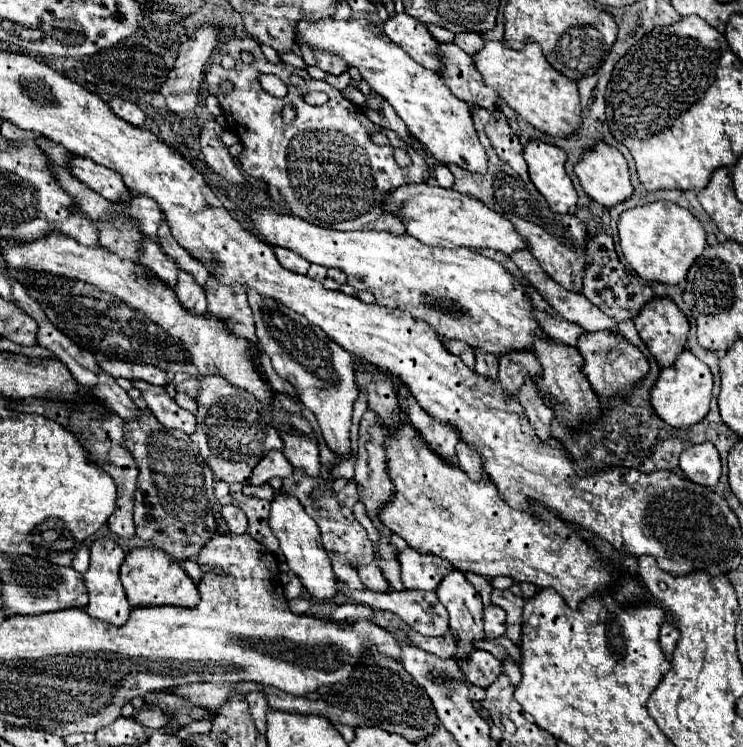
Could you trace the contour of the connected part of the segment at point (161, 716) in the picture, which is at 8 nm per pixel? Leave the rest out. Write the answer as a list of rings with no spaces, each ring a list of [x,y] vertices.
[[[143,709],[135,715],[135,721],[139,721],[145,729],[163,729],[169,725],[169,719],[165,719],[165,713],[161,709]]]

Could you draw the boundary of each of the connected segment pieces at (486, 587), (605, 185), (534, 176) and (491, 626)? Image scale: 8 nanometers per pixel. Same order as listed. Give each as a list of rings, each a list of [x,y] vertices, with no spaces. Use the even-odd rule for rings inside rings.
[[[467,573],[465,577],[477,589],[477,593],[481,595],[483,605],[489,605],[491,603],[491,585],[489,585],[489,581],[485,577],[475,577],[475,573]]]
[[[603,141],[581,157],[575,165],[575,175],[589,199],[607,209],[623,203],[633,193],[625,157]]]
[[[529,141],[525,145],[525,161],[533,185],[547,199],[549,207],[555,213],[569,213],[577,205],[577,193],[565,173],[565,151],[543,141]]]
[[[489,605],[485,607],[483,613],[483,621],[485,621],[485,639],[497,639],[501,635],[505,635],[505,611],[497,605]]]

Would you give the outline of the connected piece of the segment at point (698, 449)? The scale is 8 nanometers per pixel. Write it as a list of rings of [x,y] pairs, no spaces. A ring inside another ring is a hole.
[[[699,443],[685,449],[679,467],[687,479],[705,487],[715,487],[721,477],[721,459],[711,443]]]

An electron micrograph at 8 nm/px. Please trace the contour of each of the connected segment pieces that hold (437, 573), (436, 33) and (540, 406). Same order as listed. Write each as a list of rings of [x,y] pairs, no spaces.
[[[411,547],[399,551],[401,563],[401,581],[407,589],[421,589],[421,591],[435,591],[441,579],[453,569],[449,561],[441,557],[421,555]]]
[[[427,24],[427,28],[429,29],[429,32],[437,39],[437,41],[443,43],[453,43],[455,34],[451,31],[433,24]]]
[[[527,379],[523,383],[523,389],[519,389],[517,393],[519,403],[525,409],[525,415],[531,423],[531,427],[535,429],[535,435],[541,441],[549,441],[551,435],[551,421],[553,421],[553,411],[551,407],[545,403],[545,399],[541,397],[535,383],[531,379]]]

